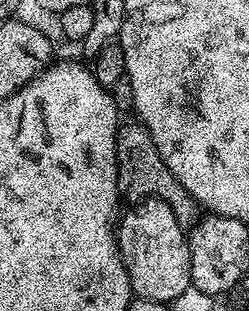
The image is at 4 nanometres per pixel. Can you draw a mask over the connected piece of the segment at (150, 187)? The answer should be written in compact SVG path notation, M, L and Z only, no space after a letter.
M138 121L120 125L115 133L115 159L117 160L117 184L119 193L128 203L138 204L147 198L160 198L173 208L173 216L177 216L177 224L181 224L184 232L195 227L197 215L201 207L185 192L181 180L169 172L165 160L161 160L161 152L157 152L157 144L153 144L153 136L149 136L147 129Z

